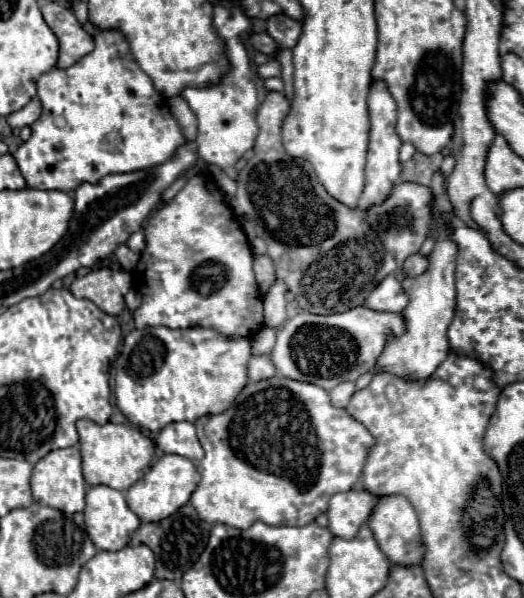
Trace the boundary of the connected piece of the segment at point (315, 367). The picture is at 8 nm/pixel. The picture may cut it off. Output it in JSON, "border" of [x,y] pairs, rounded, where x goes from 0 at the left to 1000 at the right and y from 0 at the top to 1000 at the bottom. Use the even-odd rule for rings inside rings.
{"border":[[[677,513],[635,527],[597,527],[582,520],[567,523],[529,554],[529,627],[597,640],[628,654],[643,640],[681,637],[685,627],[712,620],[712,610],[742,564],[758,564],[769,554],[773,540],[761,523],[719,523],[700,513]]]}

